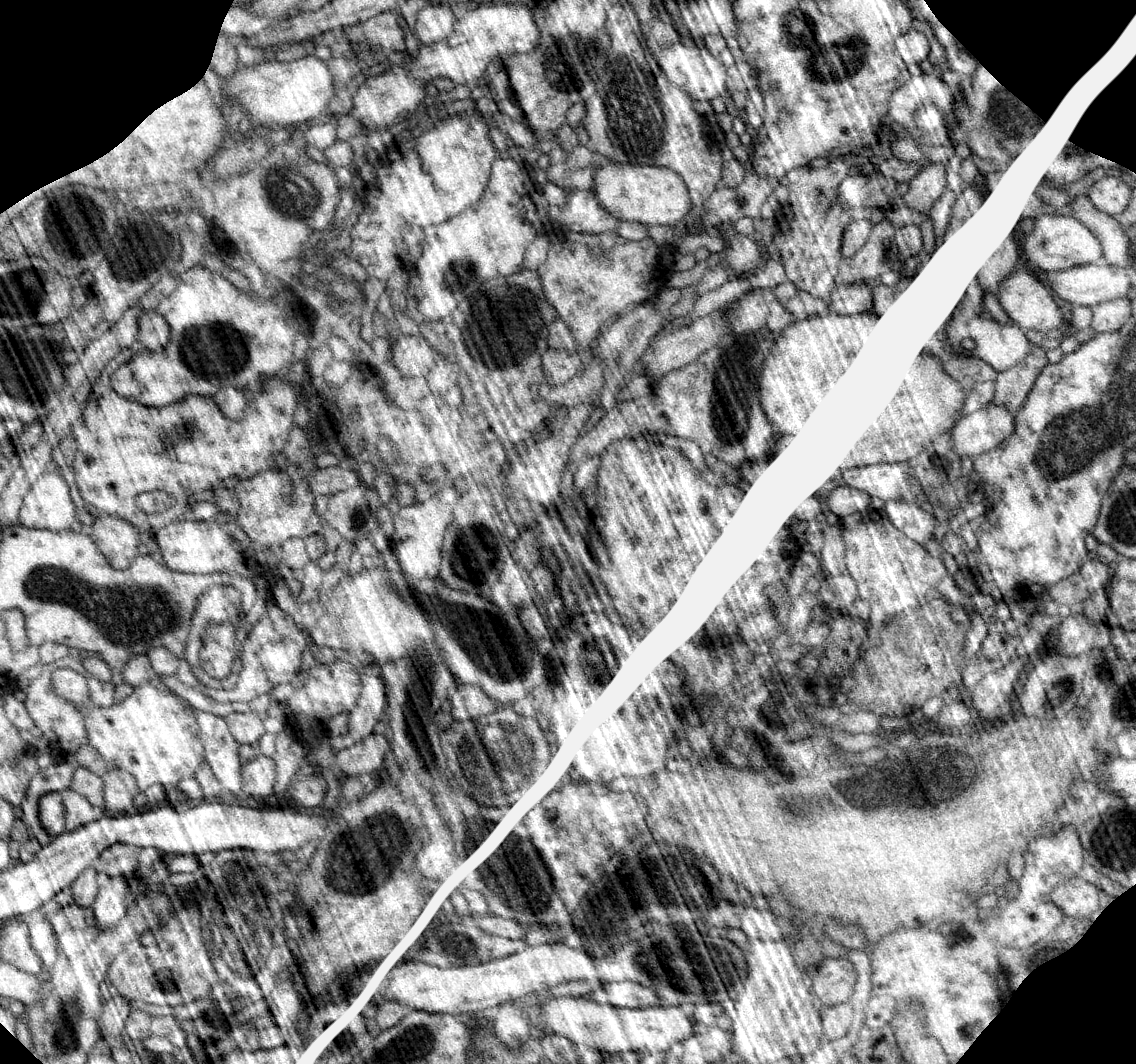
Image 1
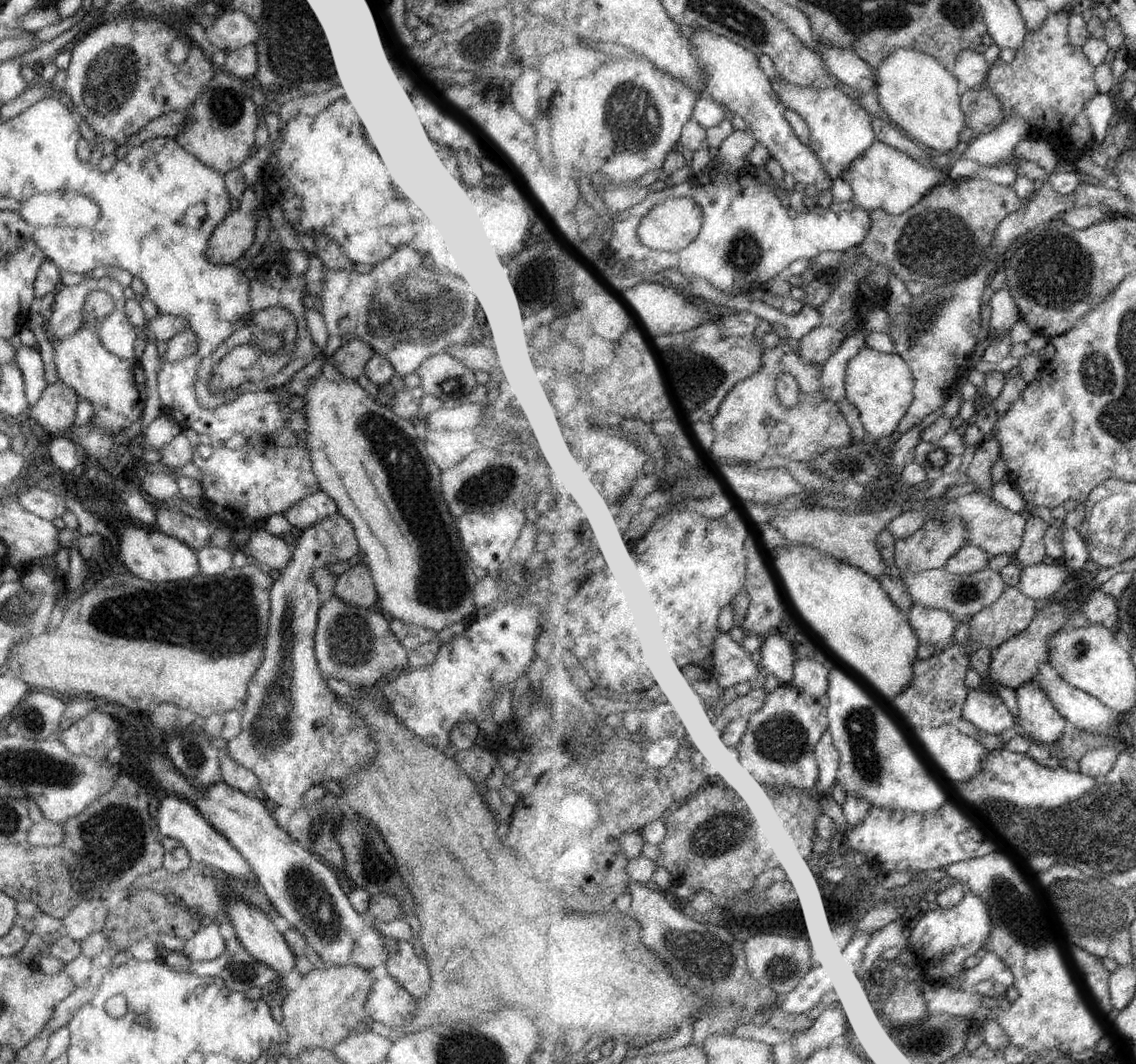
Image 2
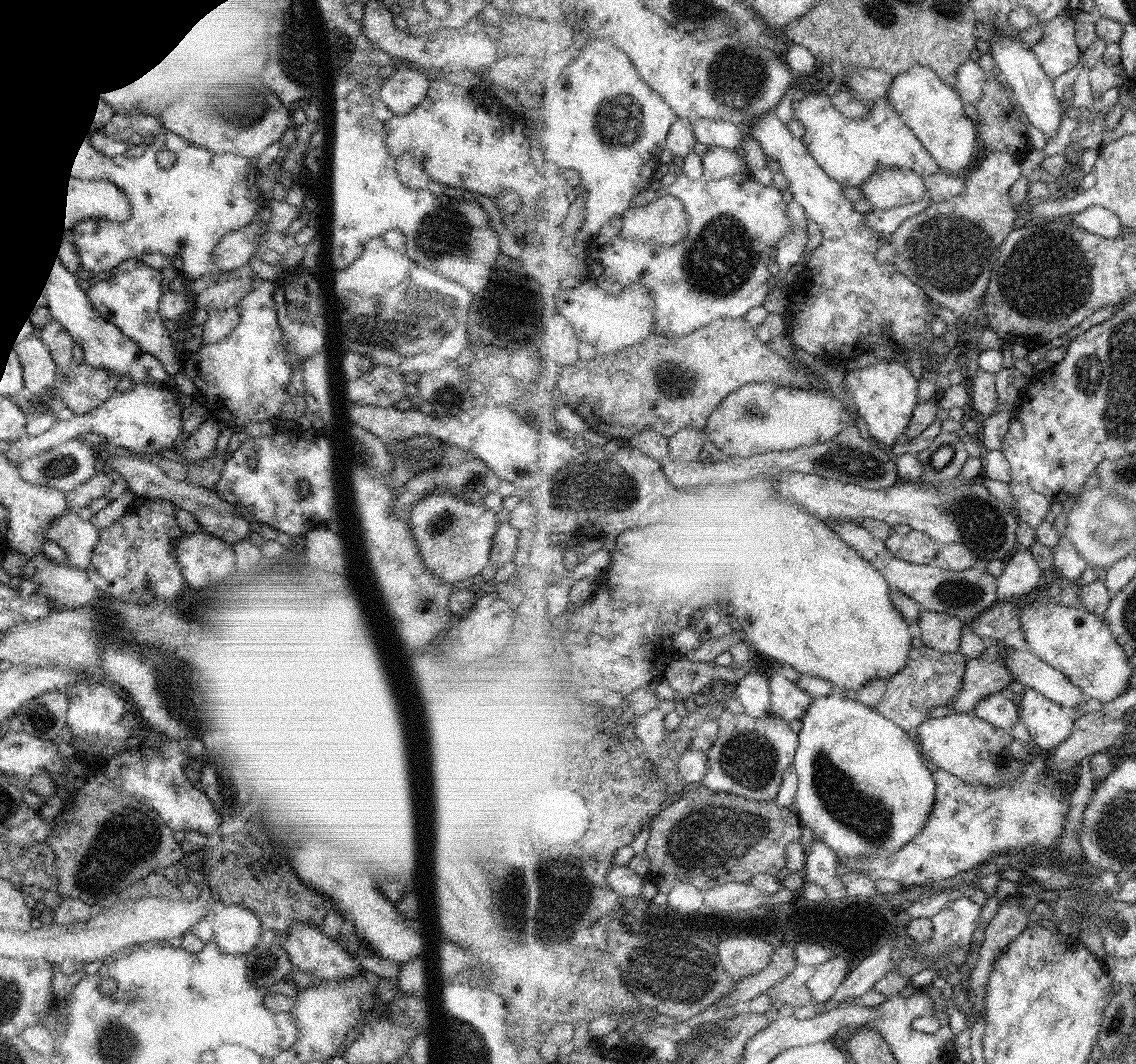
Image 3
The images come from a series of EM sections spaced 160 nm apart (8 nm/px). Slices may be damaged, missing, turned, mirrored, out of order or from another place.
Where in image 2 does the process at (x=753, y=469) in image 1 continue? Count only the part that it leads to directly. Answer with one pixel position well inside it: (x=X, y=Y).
(x=778, y=656)

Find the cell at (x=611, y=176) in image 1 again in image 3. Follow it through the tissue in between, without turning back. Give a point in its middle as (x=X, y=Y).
(x=886, y=396)

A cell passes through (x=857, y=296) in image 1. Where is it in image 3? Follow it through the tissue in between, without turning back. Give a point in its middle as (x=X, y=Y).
(x=942, y=632)

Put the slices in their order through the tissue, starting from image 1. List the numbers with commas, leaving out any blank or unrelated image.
1, 2, 3

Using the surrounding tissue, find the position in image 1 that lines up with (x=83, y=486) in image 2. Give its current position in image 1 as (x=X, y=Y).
(x=192, y=828)

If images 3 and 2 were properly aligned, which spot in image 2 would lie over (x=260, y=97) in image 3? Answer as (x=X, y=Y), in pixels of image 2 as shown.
(x=237, y=99)

